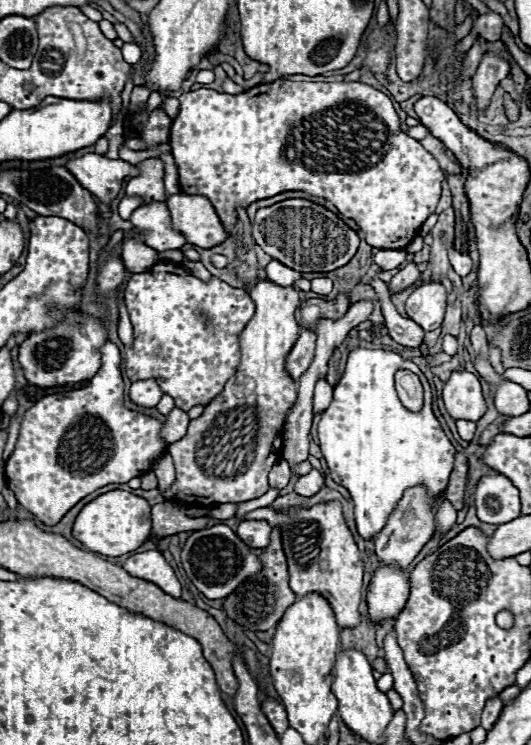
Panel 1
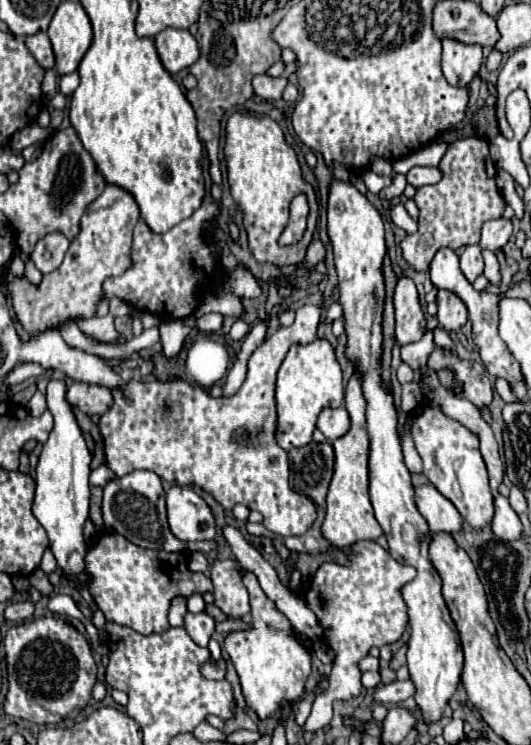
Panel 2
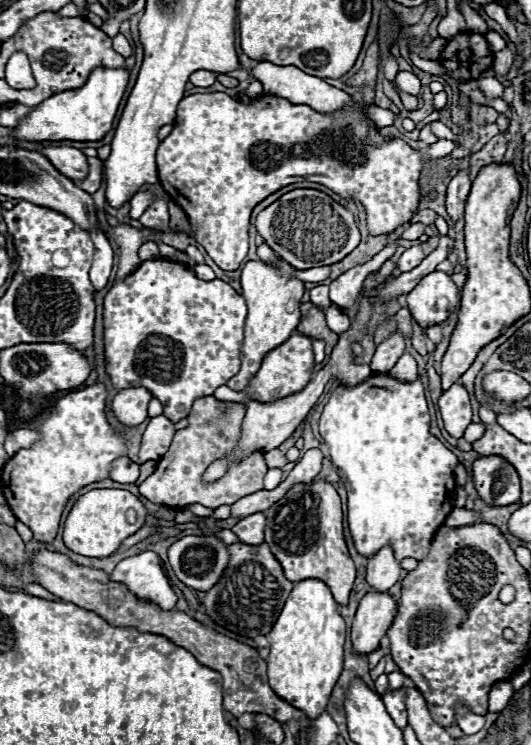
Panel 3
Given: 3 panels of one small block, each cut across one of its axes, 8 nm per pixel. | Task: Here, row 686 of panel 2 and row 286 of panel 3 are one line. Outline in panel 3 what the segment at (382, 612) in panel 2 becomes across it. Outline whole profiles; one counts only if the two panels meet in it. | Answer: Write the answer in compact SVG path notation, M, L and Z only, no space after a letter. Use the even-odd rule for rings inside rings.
M398 240L390 242L388 246L384 246L384 250L380 250L370 262L366 262L362 266L356 266L356 268L350 268L340 278L336 278L328 286L330 288L330 300L334 304L338 304L340 308L350 308L356 302L356 298L359 297L366 276L372 270L378 270L396 252L396 248L398 248Z

